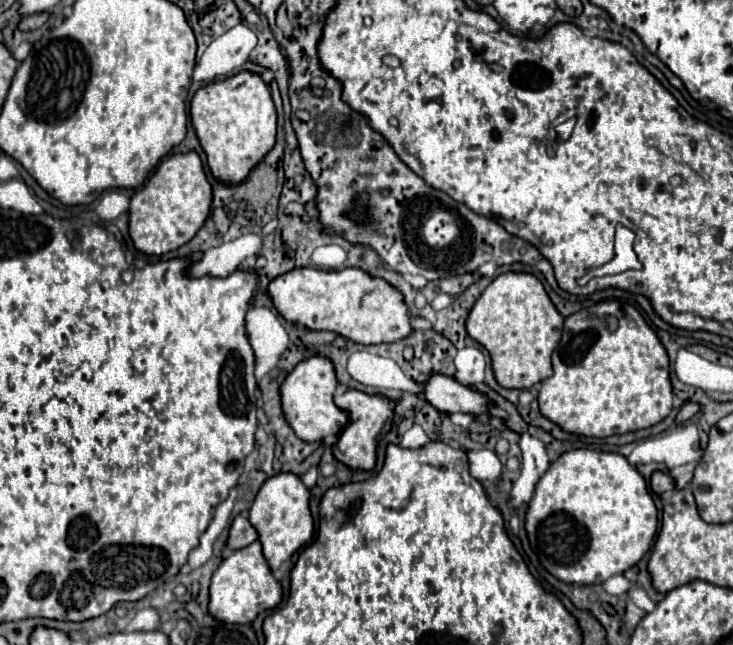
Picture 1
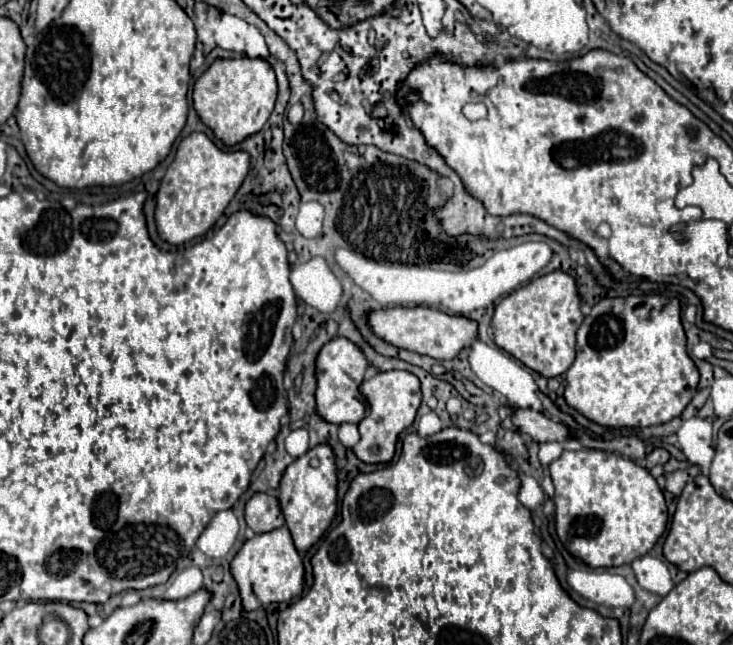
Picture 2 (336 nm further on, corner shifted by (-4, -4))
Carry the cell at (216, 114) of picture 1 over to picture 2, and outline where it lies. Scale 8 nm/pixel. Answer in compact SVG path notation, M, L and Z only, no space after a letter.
M261 58L217 60L193 86L193 106L201 122L213 130L225 146L237 146L245 138L261 132L269 120L277 98L277 80L269 62Z

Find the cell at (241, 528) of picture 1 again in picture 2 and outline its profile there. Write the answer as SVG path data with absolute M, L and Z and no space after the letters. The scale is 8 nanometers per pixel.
M255 494L245 506L245 522L255 534L265 534L285 524L279 510L279 500L269 494Z

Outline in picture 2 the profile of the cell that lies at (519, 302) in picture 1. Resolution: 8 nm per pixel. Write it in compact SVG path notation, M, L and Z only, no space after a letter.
M553 270L531 280L527 286L517 288L497 304L491 318L495 330L493 340L499 348L543 378L561 376L575 360L575 332L583 322L579 308L581 298L577 294L575 280L561 270Z

